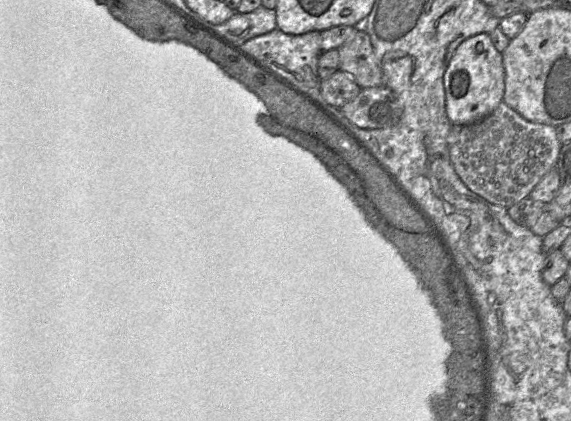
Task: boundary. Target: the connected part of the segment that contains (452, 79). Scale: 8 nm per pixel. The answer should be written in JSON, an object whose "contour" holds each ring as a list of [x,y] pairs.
{"contour":[[[479,33],[474,36],[471,36],[467,39],[465,39],[463,42],[459,44],[459,46],[456,48],[449,65],[445,71],[444,74],[444,88],[445,88],[445,105],[446,105],[446,113],[451,121],[452,125],[459,125],[459,124],[472,124],[475,122],[478,122],[485,118],[486,116],[490,115],[497,107],[498,105],[503,101],[504,98],[504,91],[505,91],[505,69],[503,65],[503,55],[501,52],[499,52],[495,46],[493,45],[493,42],[490,38],[490,35],[488,33]]]}

